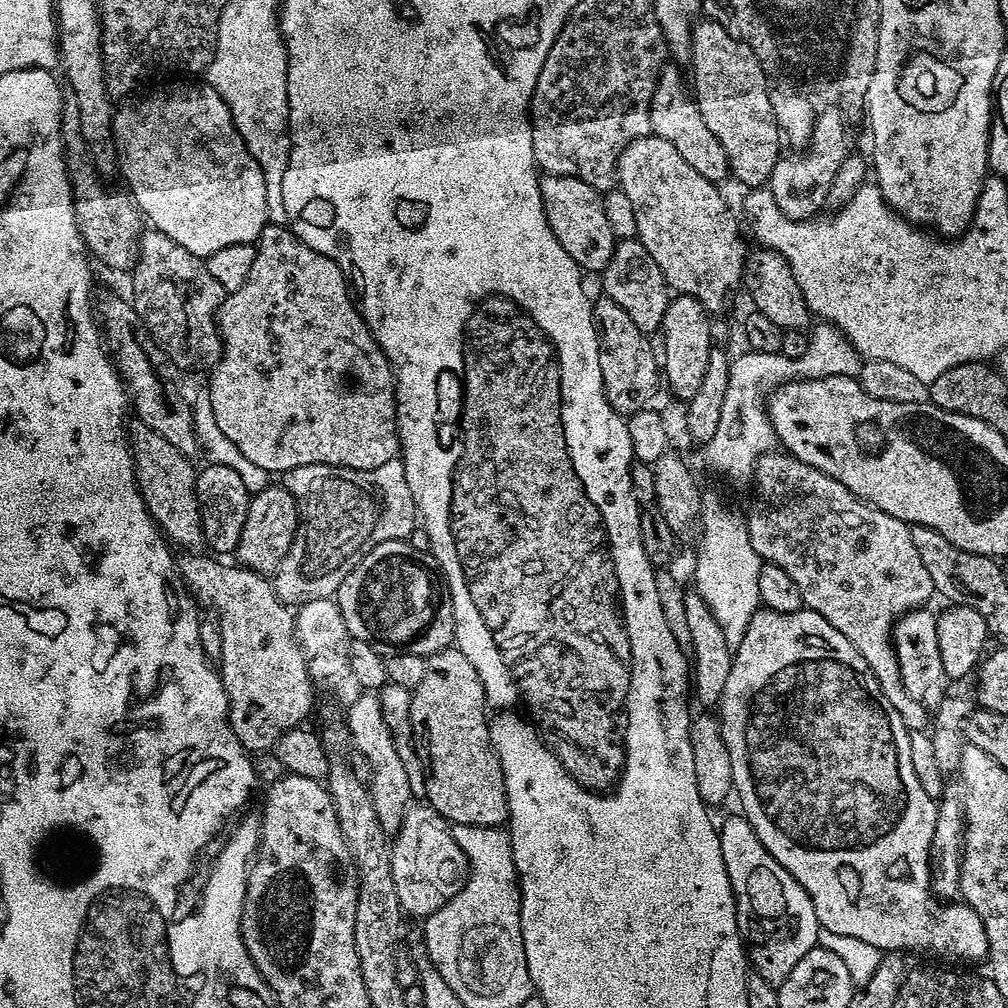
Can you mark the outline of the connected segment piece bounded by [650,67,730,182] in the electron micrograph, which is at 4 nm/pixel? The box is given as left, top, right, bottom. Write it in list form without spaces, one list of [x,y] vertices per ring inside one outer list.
[[[670,68],[656,79],[656,89],[650,102],[652,135],[666,138],[666,142],[670,142],[670,146],[674,146],[674,150],[678,150],[678,154],[682,154],[687,164],[694,166],[702,178],[713,182],[729,179],[728,159],[726,150],[722,150],[722,142],[718,142],[718,138],[710,134],[706,122],[702,122],[702,114],[686,87],[685,77],[683,80],[678,69]]]

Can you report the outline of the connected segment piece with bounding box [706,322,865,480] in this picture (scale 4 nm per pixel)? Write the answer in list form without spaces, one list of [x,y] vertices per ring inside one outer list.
[[[827,322],[815,325],[814,335],[809,339],[808,349],[802,358],[791,360],[779,354],[744,350],[740,357],[732,360],[730,382],[726,382],[726,398],[722,401],[722,419],[718,421],[718,431],[708,439],[706,445],[713,470],[732,480],[739,476],[751,477],[758,457],[777,447],[776,432],[772,429],[765,400],[766,394],[772,389],[792,380],[821,380],[827,376],[856,378],[864,363],[855,346]]]

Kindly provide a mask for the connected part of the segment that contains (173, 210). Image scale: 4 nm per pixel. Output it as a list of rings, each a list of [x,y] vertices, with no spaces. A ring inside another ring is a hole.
[[[207,82],[201,84],[168,84],[165,88],[156,88],[153,92],[148,92],[145,96],[137,95],[135,98],[128,98],[123,101],[124,104],[115,109],[112,113],[112,137],[116,143],[116,162],[118,165],[119,175],[124,175],[127,191],[135,200],[141,213],[146,217],[155,231],[166,234],[178,242],[178,246],[186,246],[190,254],[206,258],[214,254],[214,250],[222,250],[225,246],[238,246],[239,244],[255,245],[260,239],[262,230],[268,223],[268,207],[266,206],[266,182],[262,170],[251,154],[246,150],[242,138],[232,121],[230,110],[226,102],[220,95],[212,89],[212,85]]]

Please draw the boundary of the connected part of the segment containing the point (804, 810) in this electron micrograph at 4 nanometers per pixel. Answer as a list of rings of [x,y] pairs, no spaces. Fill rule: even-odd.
[[[759,610],[750,618],[749,625],[746,626],[746,632],[742,636],[741,645],[736,648],[732,657],[732,665],[730,666],[730,674],[726,678],[725,689],[720,693],[718,701],[718,719],[720,721],[720,729],[724,735],[726,742],[726,750],[730,752],[730,770],[732,771],[732,787],[734,789],[735,799],[740,799],[742,814],[750,822],[750,826],[754,830],[754,834],[758,834],[758,838],[762,842],[762,846],[766,846],[766,850],[772,855],[781,866],[787,870],[792,877],[802,886],[802,890],[806,890],[806,894],[810,898],[810,902],[814,902],[814,914],[818,918],[821,928],[826,930],[834,930],[834,934],[847,934],[850,938],[858,938],[862,942],[870,942],[870,946],[878,946],[881,952],[885,954],[900,954],[905,950],[903,948],[925,948],[928,952],[933,952],[936,956],[941,956],[941,961],[952,962],[948,960],[965,960],[965,965],[976,966],[972,964],[983,965],[988,958],[988,939],[986,938],[986,930],[982,926],[982,918],[978,918],[978,914],[974,909],[968,907],[963,902],[937,902],[932,894],[932,875],[928,873],[928,855],[930,854],[930,842],[934,838],[934,822],[936,821],[937,801],[930,794],[926,794],[926,790],[922,790],[922,786],[918,783],[918,778],[914,775],[914,766],[910,762],[910,738],[909,730],[902,722],[902,718],[898,718],[898,710],[894,710],[894,706],[890,706],[890,702],[886,702],[886,694],[882,694],[882,690],[878,686],[878,682],[874,678],[874,674],[870,670],[870,666],[866,666],[866,658],[862,658],[862,654],[858,654],[858,650],[854,650],[854,646],[850,646],[850,642],[846,642],[846,638],[842,638],[842,634],[838,634],[838,630],[834,630],[834,626],[830,626],[830,622],[826,622],[826,618],[822,618],[822,614],[811,610],[801,610],[791,612],[790,614],[782,614],[781,612],[770,612],[767,610]]]

